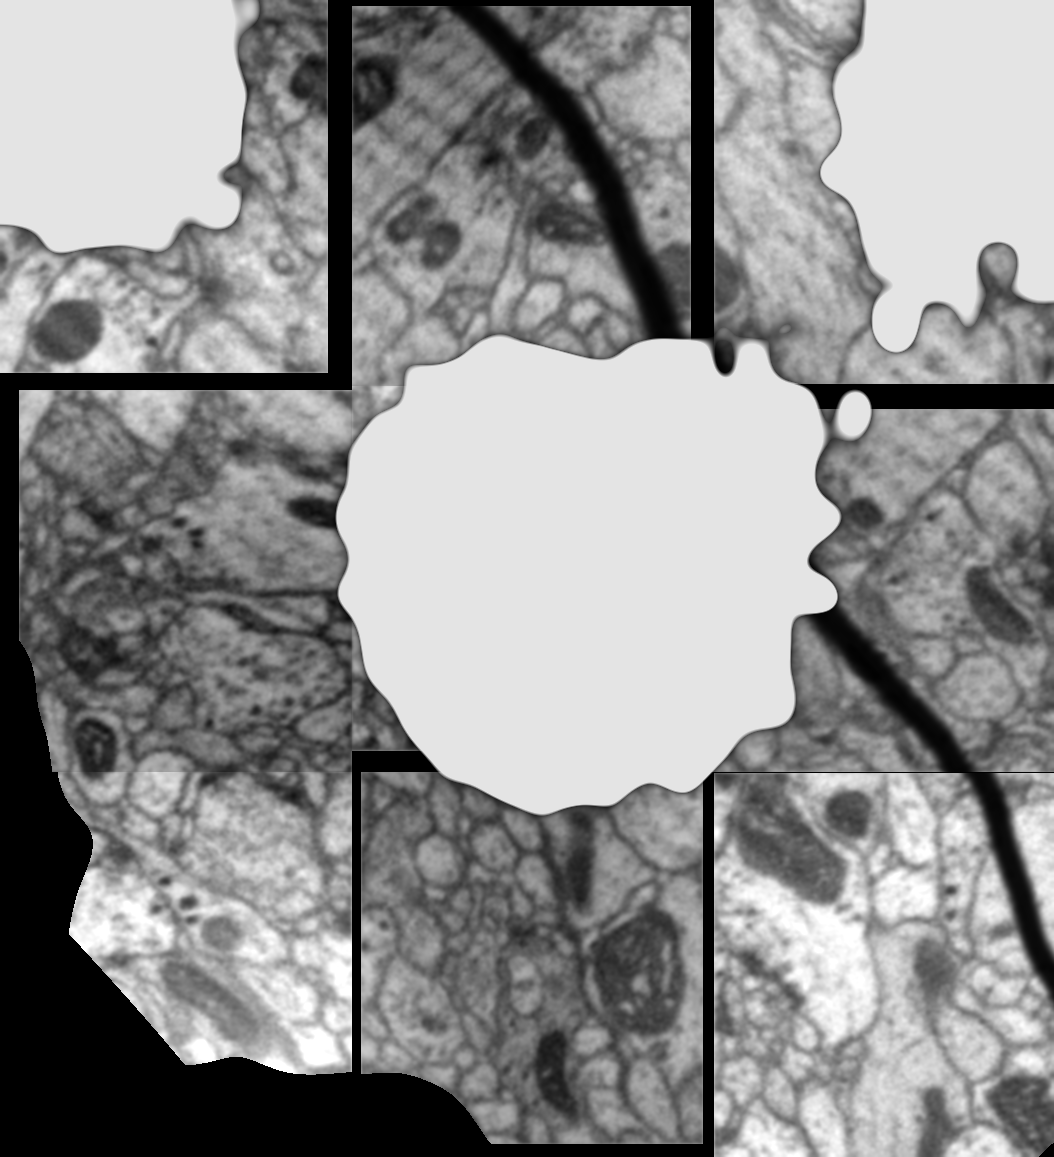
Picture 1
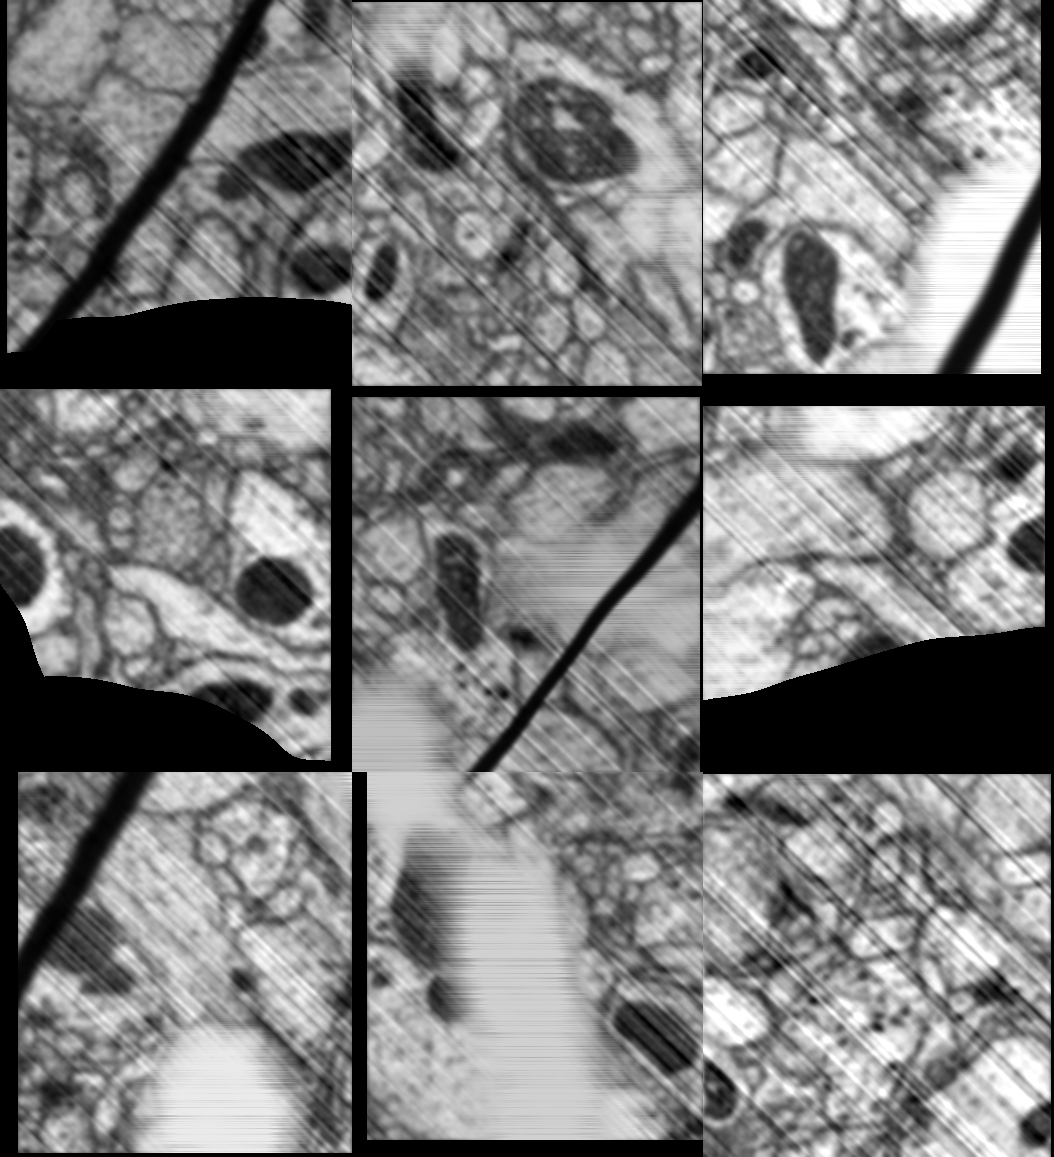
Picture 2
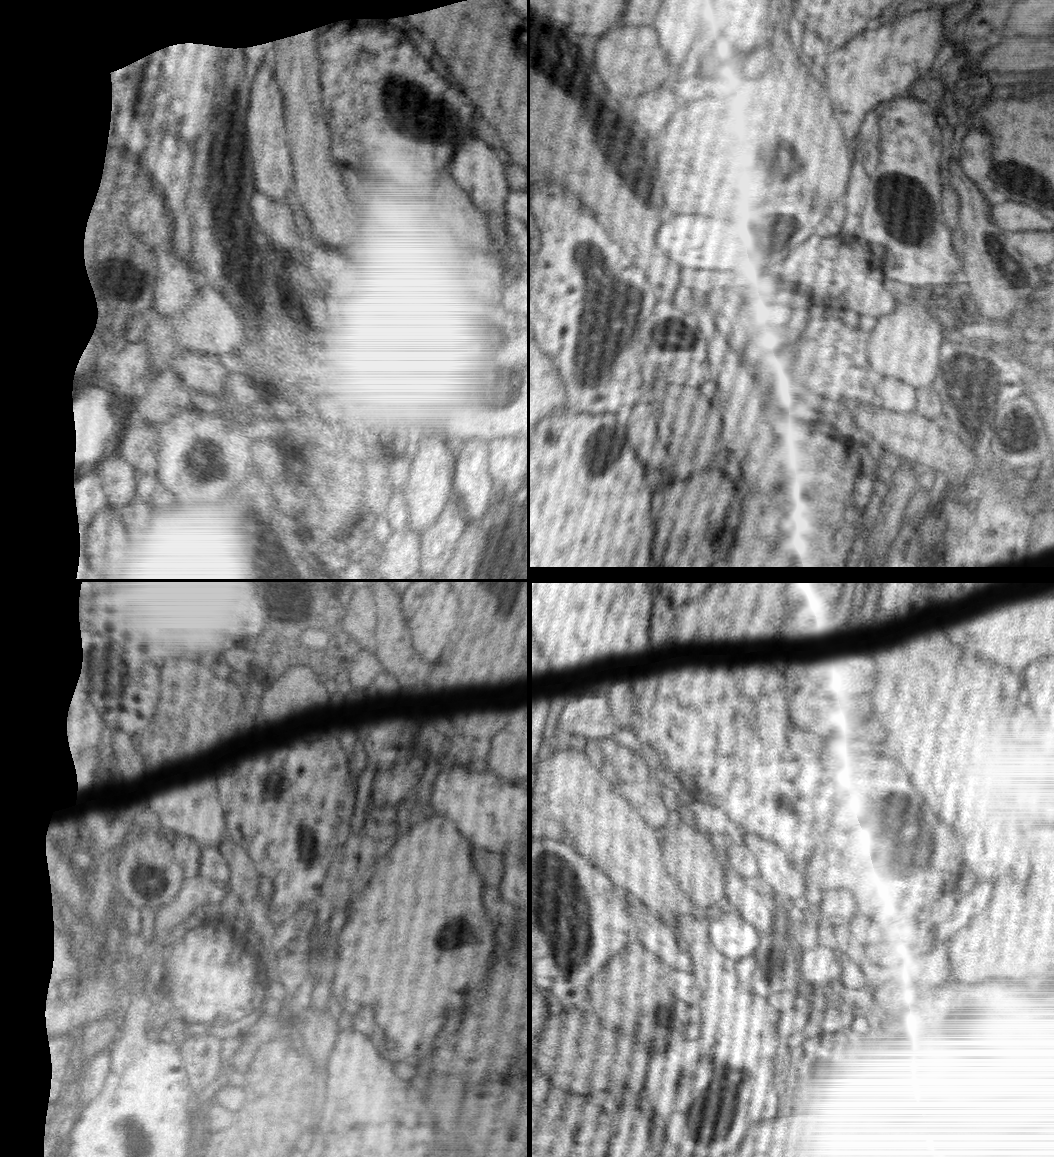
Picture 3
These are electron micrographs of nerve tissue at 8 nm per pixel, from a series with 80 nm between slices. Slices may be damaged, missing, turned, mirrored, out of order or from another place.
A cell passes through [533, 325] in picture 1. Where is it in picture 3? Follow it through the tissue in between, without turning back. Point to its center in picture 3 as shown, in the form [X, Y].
[733, 936]

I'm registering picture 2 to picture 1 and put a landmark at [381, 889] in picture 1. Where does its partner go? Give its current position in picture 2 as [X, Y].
[782, 785]

